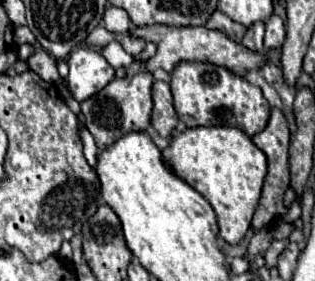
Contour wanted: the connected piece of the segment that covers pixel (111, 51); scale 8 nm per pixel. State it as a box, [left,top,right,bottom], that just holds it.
[101,41,135,69]

